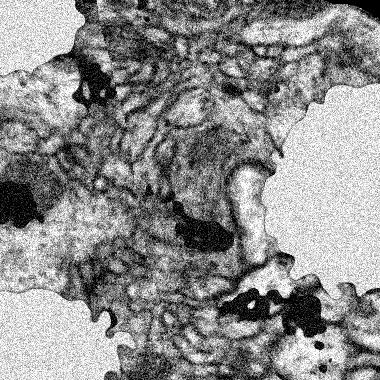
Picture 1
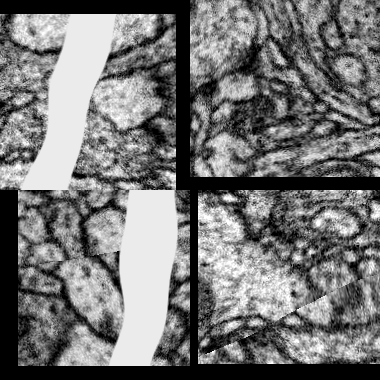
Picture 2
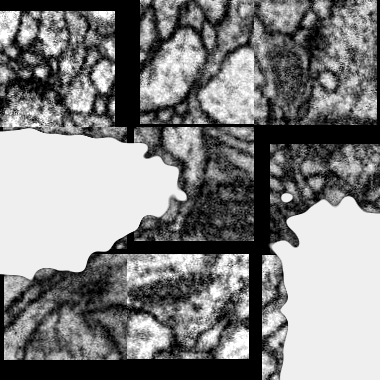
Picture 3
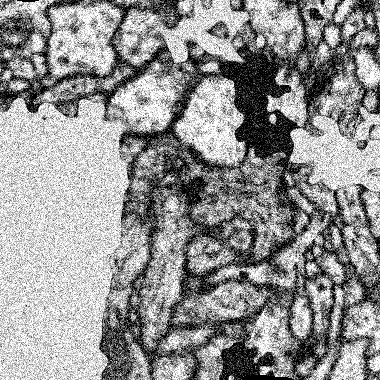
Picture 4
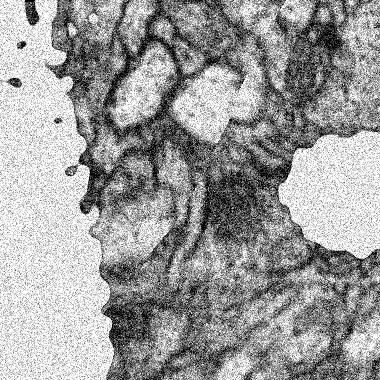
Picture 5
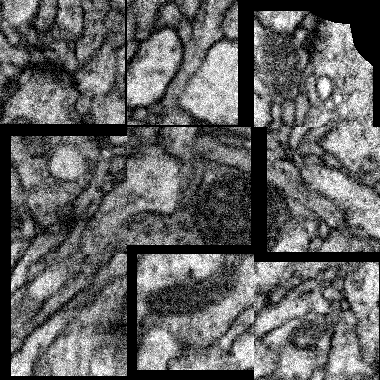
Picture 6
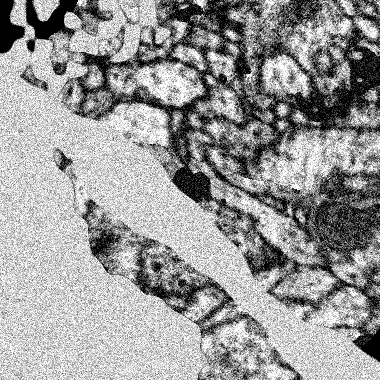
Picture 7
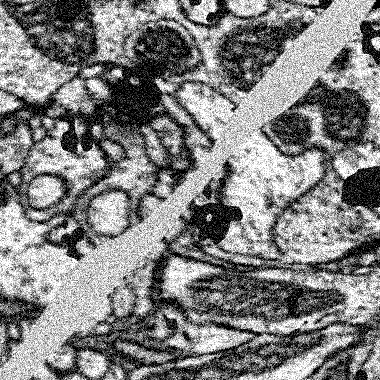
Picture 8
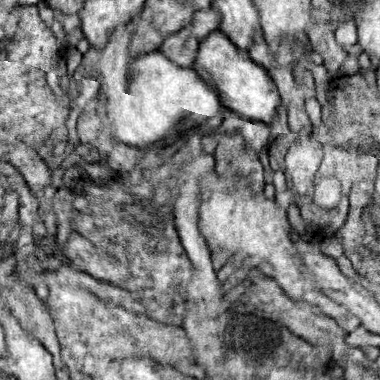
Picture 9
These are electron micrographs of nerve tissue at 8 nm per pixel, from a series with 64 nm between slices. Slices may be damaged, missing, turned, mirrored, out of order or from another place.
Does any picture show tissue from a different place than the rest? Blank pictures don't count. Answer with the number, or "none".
8

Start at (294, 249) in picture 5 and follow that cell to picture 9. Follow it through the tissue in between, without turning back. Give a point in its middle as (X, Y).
(97, 262)

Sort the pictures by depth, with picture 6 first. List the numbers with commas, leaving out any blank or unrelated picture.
6, 3, 5, 9, 7, 4, 2, 1

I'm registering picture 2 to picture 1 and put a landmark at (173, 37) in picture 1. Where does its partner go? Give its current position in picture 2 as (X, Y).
(304, 136)

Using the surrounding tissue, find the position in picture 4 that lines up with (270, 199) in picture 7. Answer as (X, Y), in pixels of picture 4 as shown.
(135, 280)

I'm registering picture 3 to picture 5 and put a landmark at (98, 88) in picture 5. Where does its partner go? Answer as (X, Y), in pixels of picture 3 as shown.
(97, 82)

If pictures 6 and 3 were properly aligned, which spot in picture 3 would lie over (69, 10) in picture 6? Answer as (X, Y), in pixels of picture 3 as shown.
(51, 25)

